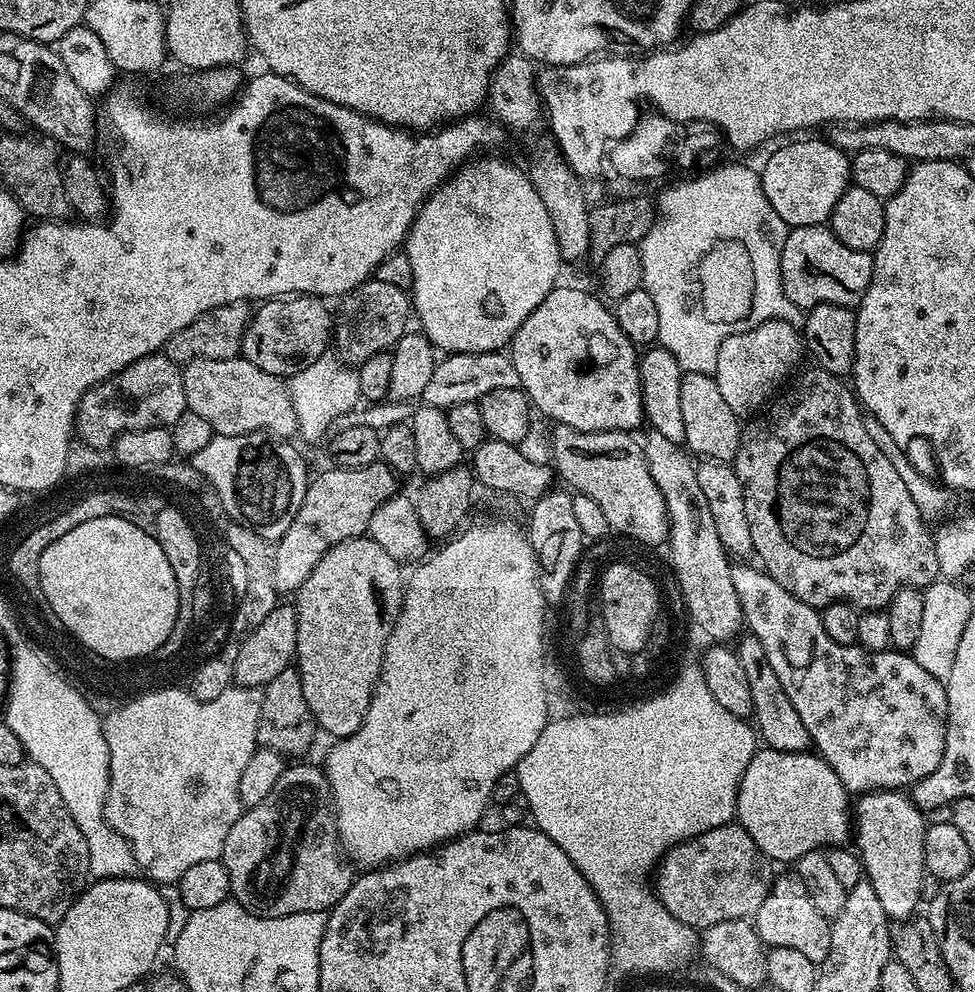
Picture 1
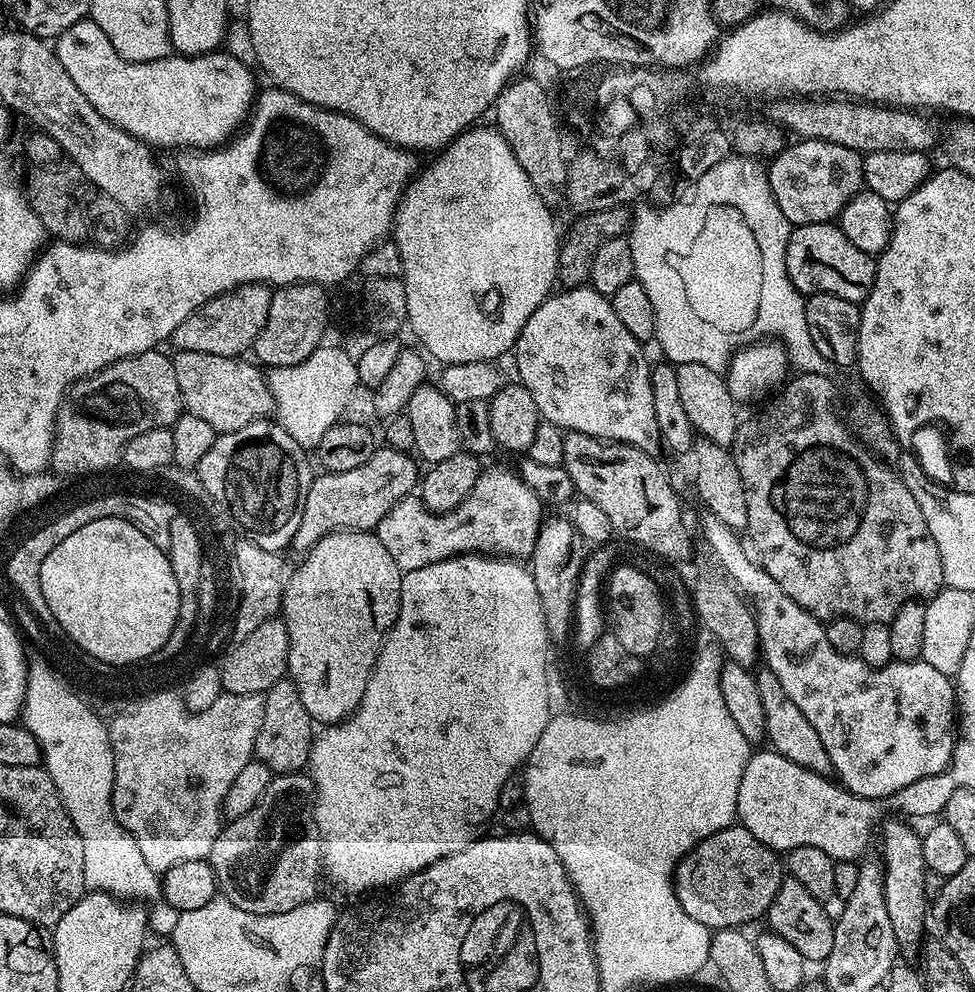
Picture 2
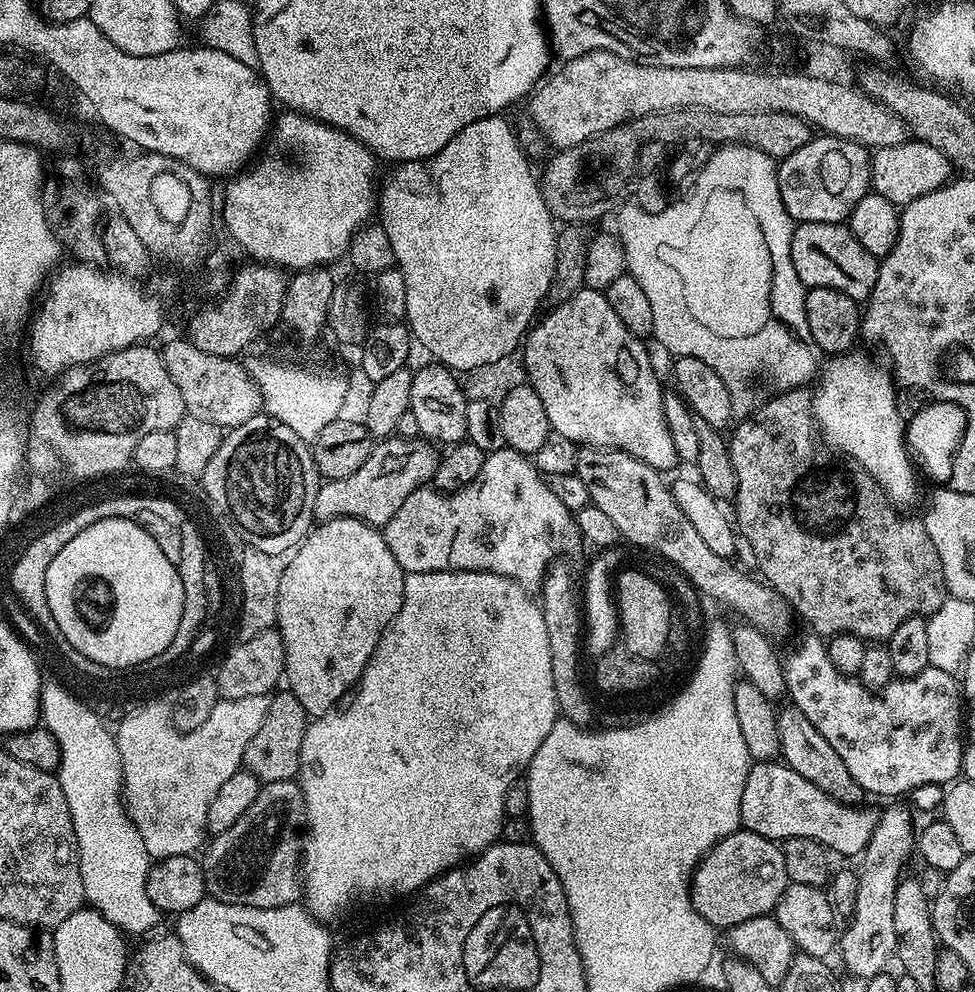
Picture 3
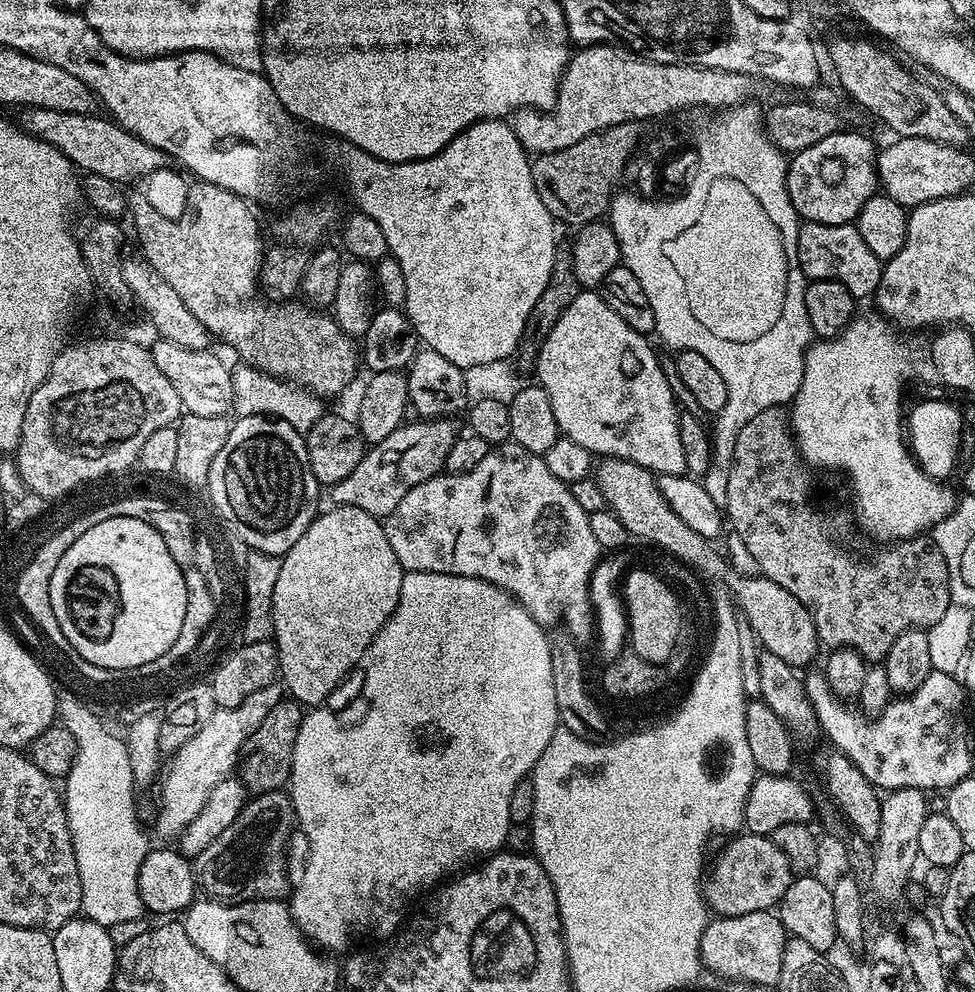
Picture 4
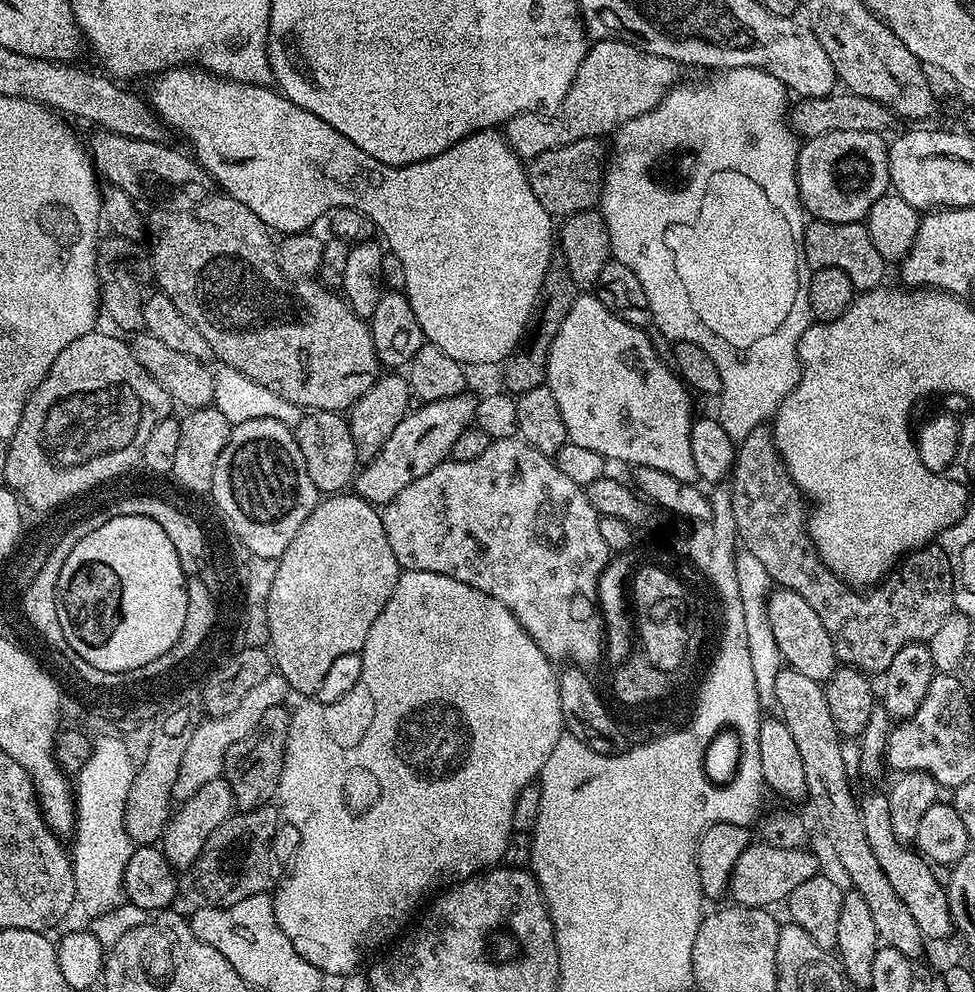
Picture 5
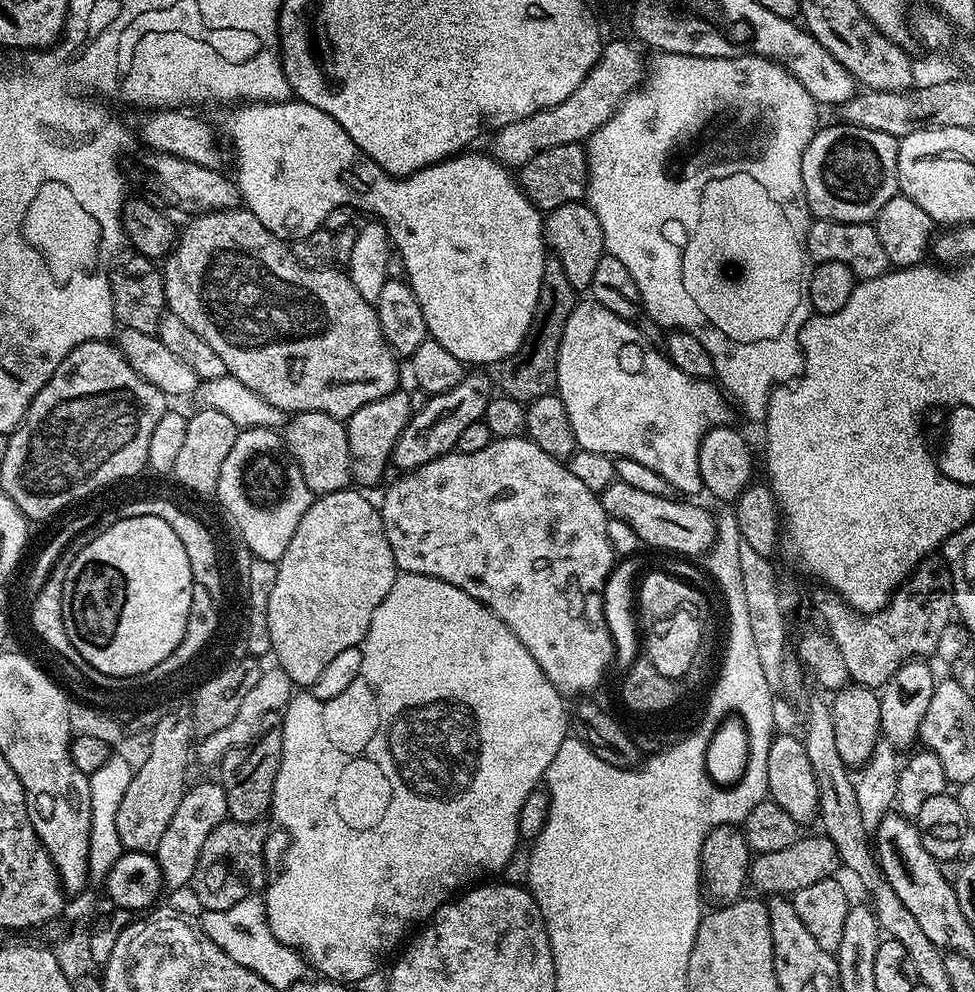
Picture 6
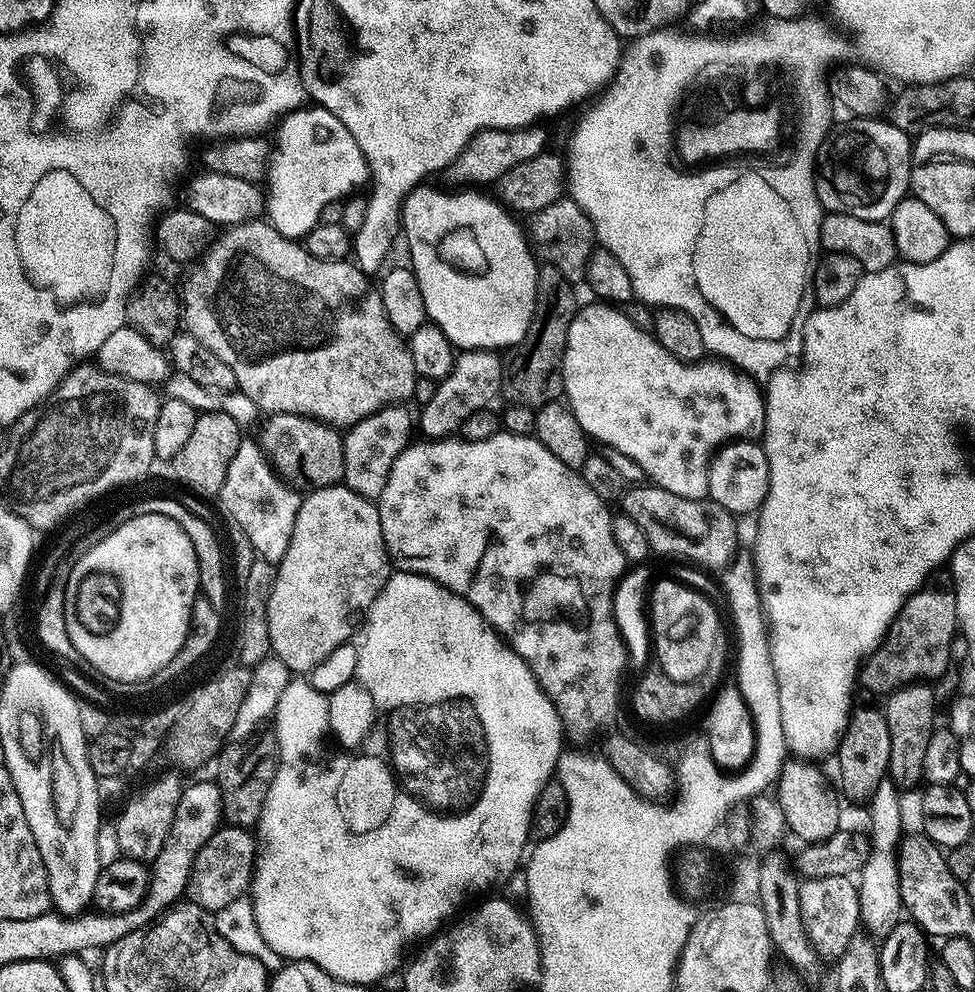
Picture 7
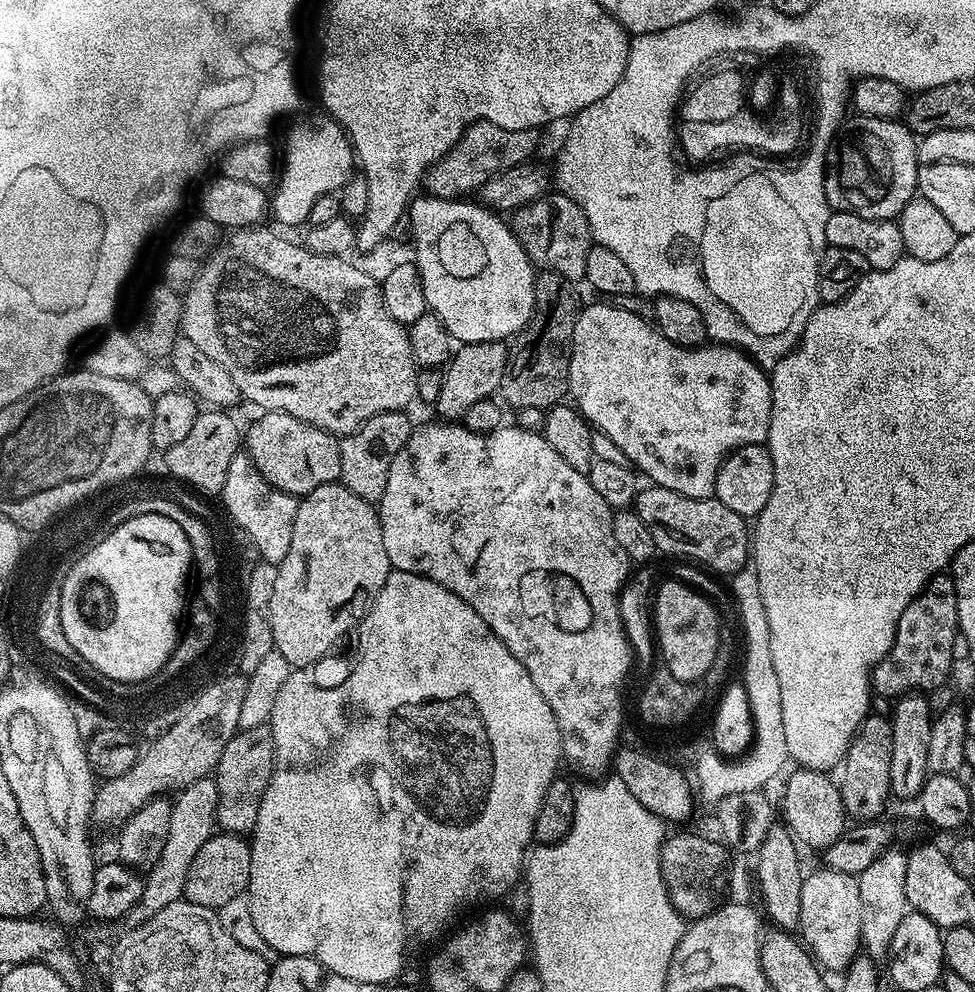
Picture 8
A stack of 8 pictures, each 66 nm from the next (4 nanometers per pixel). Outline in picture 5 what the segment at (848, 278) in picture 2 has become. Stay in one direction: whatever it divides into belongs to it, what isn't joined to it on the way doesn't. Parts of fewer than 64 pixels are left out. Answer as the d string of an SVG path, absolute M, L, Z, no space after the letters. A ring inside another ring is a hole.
M813 219L804 225L804 257L812 270L818 268L833 268L842 270L846 278L850 278L853 289L857 293L870 292L885 283L884 268L886 261L874 242L870 239L867 227L863 223L835 224L825 220Z

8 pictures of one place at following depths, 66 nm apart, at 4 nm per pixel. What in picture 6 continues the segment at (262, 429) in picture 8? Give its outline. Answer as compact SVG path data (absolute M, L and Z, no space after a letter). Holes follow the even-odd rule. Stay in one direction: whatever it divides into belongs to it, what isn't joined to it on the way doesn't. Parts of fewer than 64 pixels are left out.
M298 412L284 424L282 435L284 448L292 455L298 470L302 470L302 478L306 478L306 486L310 486L313 494L324 496L328 492L341 492L353 483L345 421L321 412Z

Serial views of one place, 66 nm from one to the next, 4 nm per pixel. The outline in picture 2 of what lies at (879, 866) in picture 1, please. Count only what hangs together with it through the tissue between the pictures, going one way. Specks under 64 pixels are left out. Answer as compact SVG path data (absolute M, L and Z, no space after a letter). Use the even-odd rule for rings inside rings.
M888 818L883 821L884 837L880 840L880 852L884 865L884 893L886 894L886 911L890 913L890 926L894 929L894 938L899 955L904 958L919 957L921 947L926 939L924 923L930 920L930 902L926 898L926 869L922 858L922 836L915 832L903 819Z

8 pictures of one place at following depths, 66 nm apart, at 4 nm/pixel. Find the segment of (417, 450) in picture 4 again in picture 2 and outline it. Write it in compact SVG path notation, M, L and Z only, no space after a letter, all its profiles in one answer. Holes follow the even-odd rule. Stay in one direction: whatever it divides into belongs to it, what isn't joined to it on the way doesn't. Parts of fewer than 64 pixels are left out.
M389 446L377 447L374 454L370 454L370 458L366 458L366 462L362 462L362 466L354 466L354 470L342 470L341 472L324 472L323 474L317 475L313 479L310 490L306 494L306 506L302 512L302 523L298 526L298 531L294 534L290 548L291 551L300 552L299 554L307 554L309 550L317 544L323 536L329 536L331 532L338 532L341 530L375 530L378 526L378 522L382 522L382 518L386 518L386 514L390 514L390 510L394 510L394 506L398 506L398 502L402 502L402 498L413 495L417 491L418 481L421 479L421 469L416 469L417 461L413 459L407 452L400 452Z

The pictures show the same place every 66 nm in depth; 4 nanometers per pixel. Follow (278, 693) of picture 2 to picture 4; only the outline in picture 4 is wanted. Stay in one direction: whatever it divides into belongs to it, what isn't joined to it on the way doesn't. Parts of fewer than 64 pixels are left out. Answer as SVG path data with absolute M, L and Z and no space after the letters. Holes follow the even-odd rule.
M281 698L278 706L266 714L262 726L258 726L258 730L246 738L238 757L238 778L249 793L278 792L287 785L294 758L294 738L298 738L298 726L304 721L305 715L305 709L295 700Z

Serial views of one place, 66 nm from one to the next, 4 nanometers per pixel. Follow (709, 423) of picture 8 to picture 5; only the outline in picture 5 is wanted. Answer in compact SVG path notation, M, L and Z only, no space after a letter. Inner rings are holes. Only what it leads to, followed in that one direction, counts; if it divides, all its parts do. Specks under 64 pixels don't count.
M594 294L577 296L570 314L562 321L558 338L550 346L546 387L558 401L571 443L598 450L608 462L621 460L627 466L654 466L654 470L662 470L687 484L697 479L694 454L690 454L694 413L689 389L673 369L659 360L646 331L622 322Z

